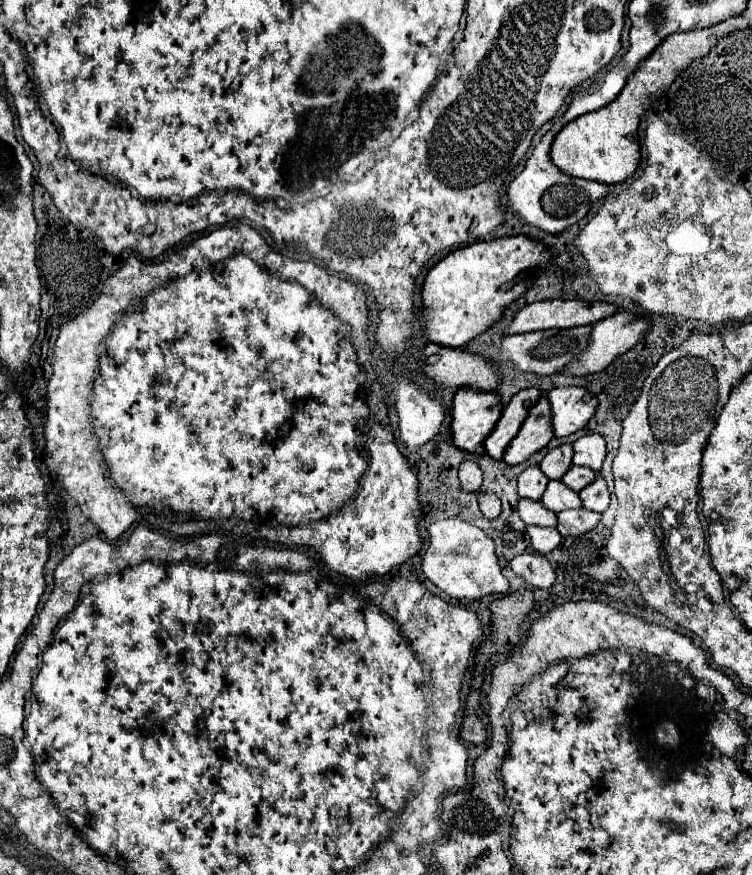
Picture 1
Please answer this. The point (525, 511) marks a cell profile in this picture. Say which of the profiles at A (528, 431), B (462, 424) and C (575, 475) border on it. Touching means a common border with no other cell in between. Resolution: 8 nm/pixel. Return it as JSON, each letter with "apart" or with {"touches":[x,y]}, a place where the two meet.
{"A":"apart","B":"apart","C":"apart"}

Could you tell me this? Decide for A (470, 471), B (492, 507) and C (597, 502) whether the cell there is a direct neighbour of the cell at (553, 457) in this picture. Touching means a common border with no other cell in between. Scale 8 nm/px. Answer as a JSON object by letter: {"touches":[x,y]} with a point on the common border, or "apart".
{"A":"apart","B":"apart","C":"apart"}

